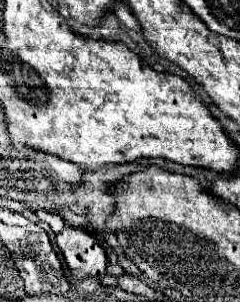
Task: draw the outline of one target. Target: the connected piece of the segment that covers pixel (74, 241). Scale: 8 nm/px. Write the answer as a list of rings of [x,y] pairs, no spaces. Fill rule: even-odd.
[[[66,226],[66,228],[56,236],[56,244],[58,244],[58,248],[62,250],[62,256],[64,256],[68,268],[70,268],[70,272],[72,272],[72,276],[74,276],[76,280],[84,280],[84,278],[90,278],[90,276],[102,278],[102,276],[106,274],[106,264],[108,264],[108,260],[106,260],[106,250],[104,250],[104,246],[102,246],[92,234],[86,232],[84,228]]]

